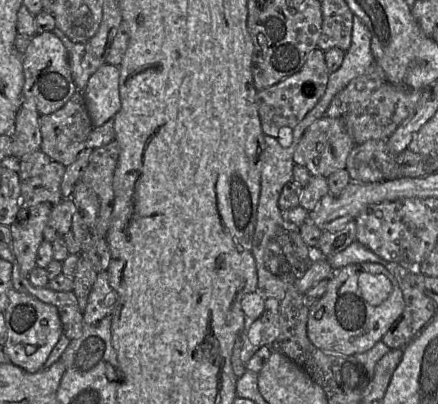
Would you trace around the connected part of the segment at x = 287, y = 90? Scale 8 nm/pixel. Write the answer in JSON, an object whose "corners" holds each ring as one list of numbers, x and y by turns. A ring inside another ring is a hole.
{"corners":[[316,47,307,56,302,67,282,81,260,90,256,94,256,104,263,133,278,138,282,127,295,127,315,106,324,94,329,78,325,53]]}

